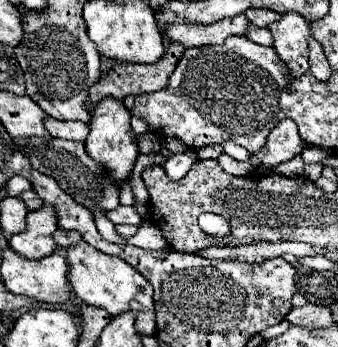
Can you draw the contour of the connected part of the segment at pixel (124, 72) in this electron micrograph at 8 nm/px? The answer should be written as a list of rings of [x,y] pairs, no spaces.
[[[171,42],[169,44],[169,48],[167,48],[167,52],[165,52],[165,56],[159,60],[159,62],[155,62],[155,64],[115,64],[113,68],[109,68],[109,70],[105,70],[101,76],[99,76],[99,80],[91,86],[91,90],[89,90],[89,98],[87,98],[87,102],[85,102],[85,108],[87,108],[87,112],[89,114],[93,114],[93,108],[103,100],[103,98],[107,98],[107,96],[113,96],[113,98],[117,98],[117,100],[123,100],[125,96],[137,96],[137,94],[143,94],[143,92],[157,92],[157,90],[161,90],[161,88],[165,88],[165,84],[167,84],[167,76],[175,70],[175,64],[179,62],[179,56],[185,52],[185,48],[181,46],[181,44],[175,44],[175,42]]]

